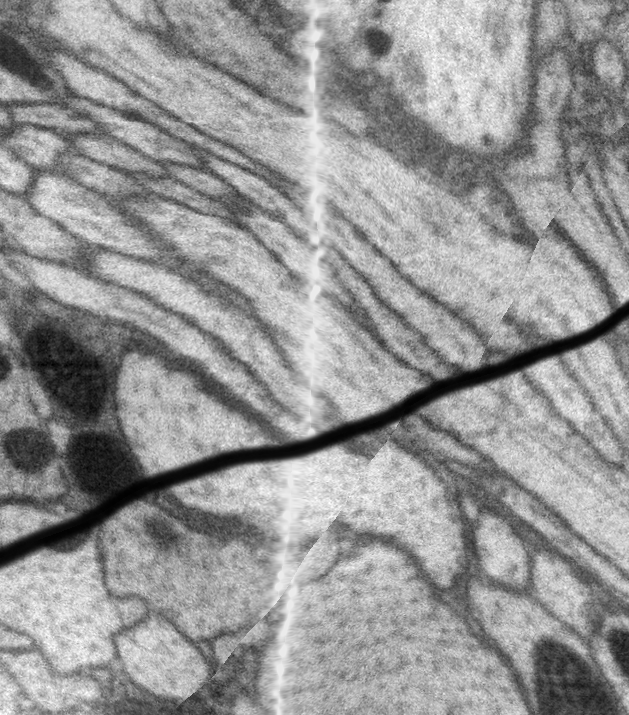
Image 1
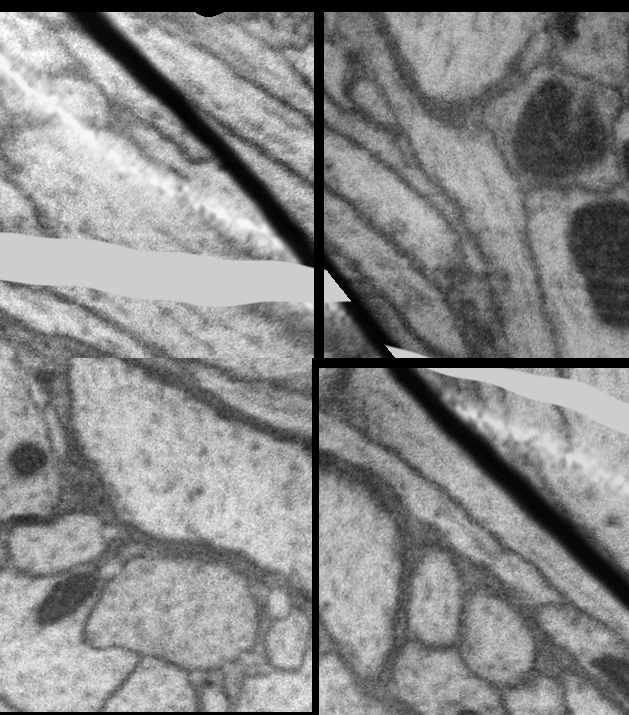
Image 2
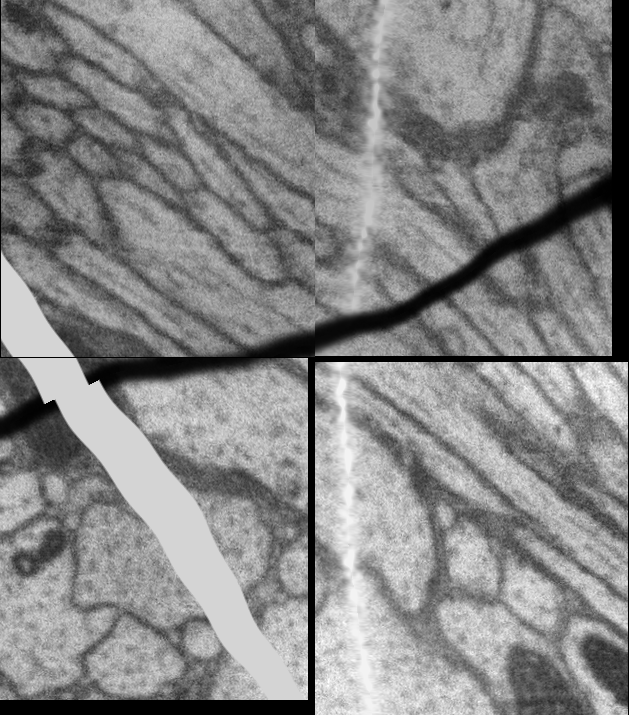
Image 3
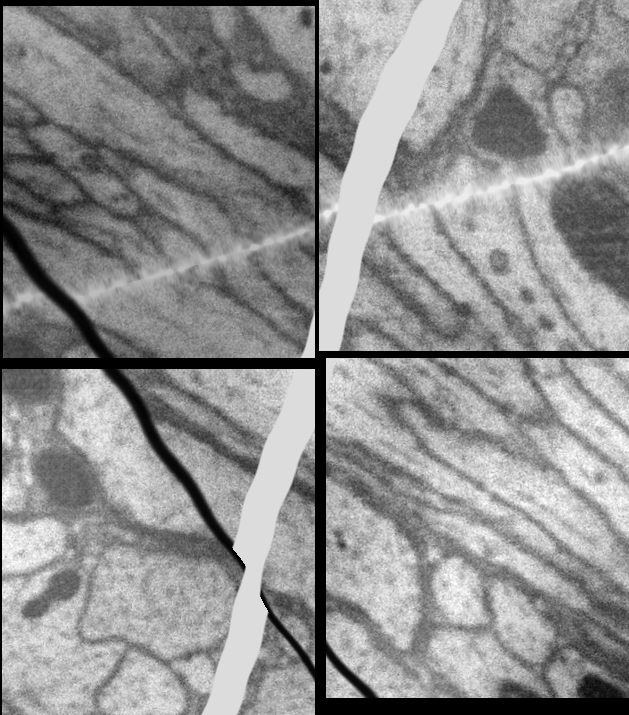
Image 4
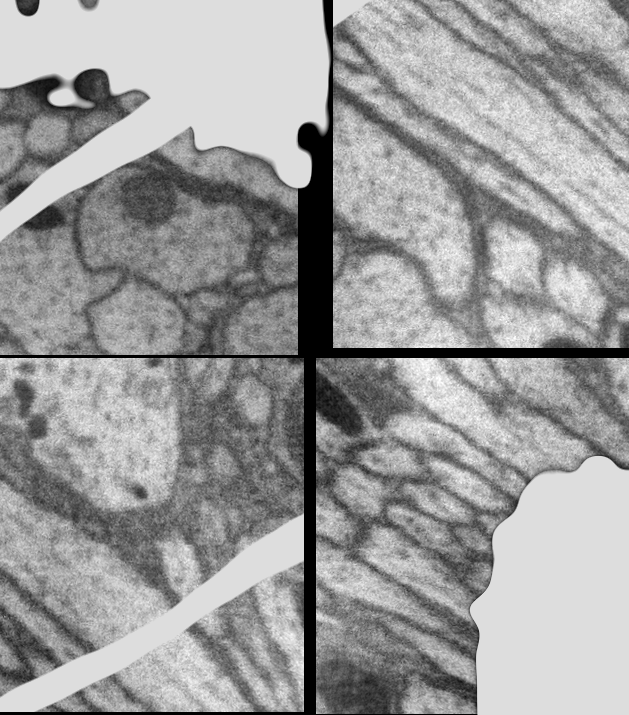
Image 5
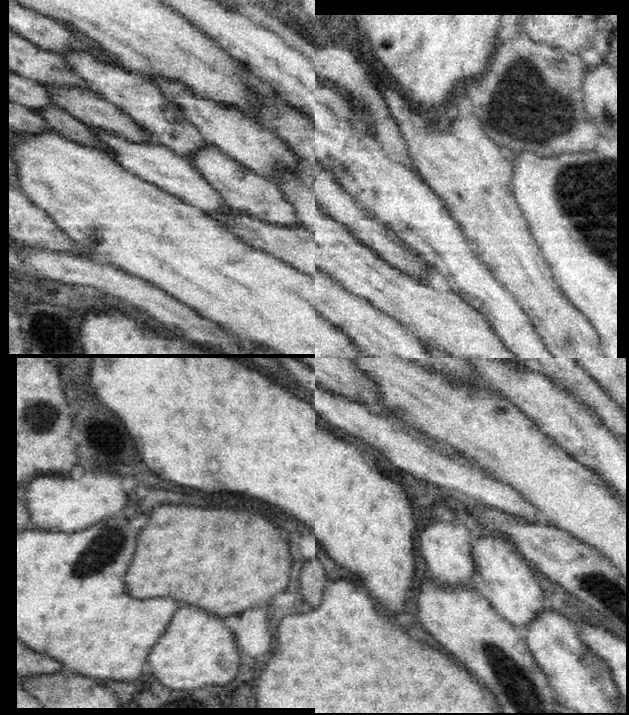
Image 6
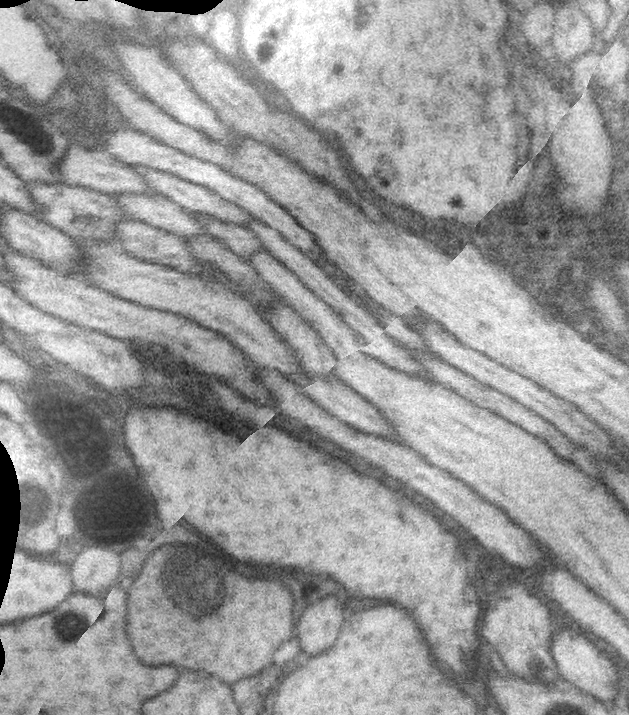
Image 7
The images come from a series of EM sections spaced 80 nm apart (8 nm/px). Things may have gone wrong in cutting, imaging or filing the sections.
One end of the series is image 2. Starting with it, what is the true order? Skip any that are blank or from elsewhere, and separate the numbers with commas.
2, 6, 4, 3, 1, 5, 7

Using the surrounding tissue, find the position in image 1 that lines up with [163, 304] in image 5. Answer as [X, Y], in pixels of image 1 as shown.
[179, 649]

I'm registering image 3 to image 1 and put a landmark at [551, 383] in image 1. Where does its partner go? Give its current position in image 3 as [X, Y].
[528, 410]

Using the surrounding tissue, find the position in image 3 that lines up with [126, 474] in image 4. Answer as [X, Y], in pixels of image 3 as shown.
[149, 396]

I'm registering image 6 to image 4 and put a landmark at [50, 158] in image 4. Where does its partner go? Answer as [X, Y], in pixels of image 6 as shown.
[130, 108]

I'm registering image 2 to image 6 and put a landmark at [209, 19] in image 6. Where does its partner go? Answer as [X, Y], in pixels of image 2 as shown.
[204, 85]

